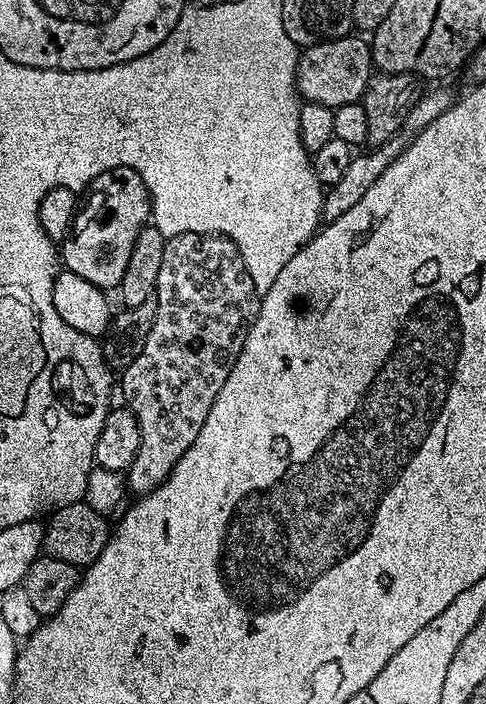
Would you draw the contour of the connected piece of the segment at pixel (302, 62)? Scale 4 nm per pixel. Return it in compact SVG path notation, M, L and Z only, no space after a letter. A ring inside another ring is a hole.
M349 34L337 40L327 40L321 44L315 44L303 49L296 61L296 91L309 104L321 104L335 110L338 106L358 104L364 99L364 91L368 85L368 79L374 75L372 63L372 50L367 39L356 34Z

